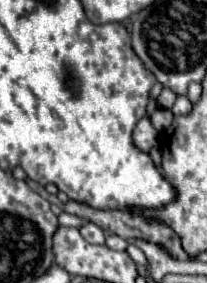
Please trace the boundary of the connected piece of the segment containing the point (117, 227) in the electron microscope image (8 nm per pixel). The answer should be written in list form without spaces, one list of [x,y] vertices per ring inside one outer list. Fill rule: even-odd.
[[[74,200],[68,202],[68,214],[86,218],[100,226],[102,230],[116,234],[128,242],[146,240],[162,246],[176,260],[190,260],[190,256],[186,256],[186,252],[182,250],[178,236],[168,226],[142,218],[140,214],[130,214],[128,210],[96,210]]]

